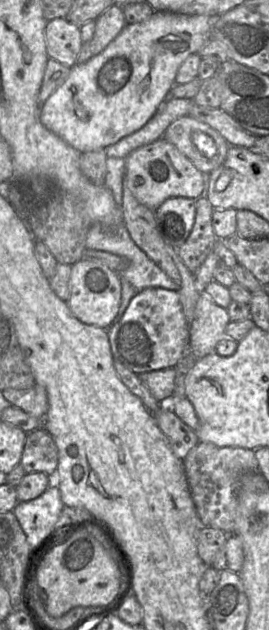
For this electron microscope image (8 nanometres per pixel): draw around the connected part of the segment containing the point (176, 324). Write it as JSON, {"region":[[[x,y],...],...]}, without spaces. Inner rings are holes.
{"region":[[[160,287],[147,288],[137,292],[122,317],[105,330],[107,330],[114,362],[119,362],[137,375],[174,367],[183,356],[184,351],[188,349],[189,344],[189,325],[183,312],[178,291]]]}

